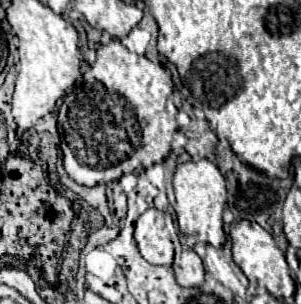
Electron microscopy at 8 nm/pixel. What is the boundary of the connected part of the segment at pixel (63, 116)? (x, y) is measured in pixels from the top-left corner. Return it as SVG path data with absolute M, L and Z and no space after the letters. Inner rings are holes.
M112 39L108 45L100 45L96 53L98 57L92 65L92 75L96 79L86 73L84 79L78 81L70 93L66 93L58 117L62 127L60 149L64 153L64 169L70 179L86 187L120 179L124 175L122 163L134 153L136 167L140 169L162 163L170 153L172 137L178 129L176 105L172 99L172 79L162 65L154 65L144 55L130 53L118 39ZM124 97L134 107L136 119L142 127L142 145L138 151L134 149L124 127Z

